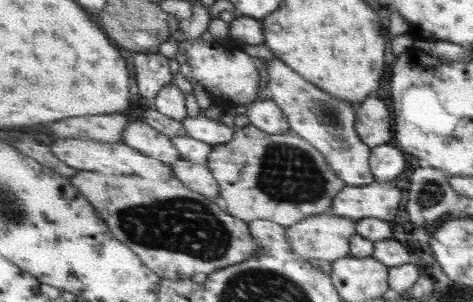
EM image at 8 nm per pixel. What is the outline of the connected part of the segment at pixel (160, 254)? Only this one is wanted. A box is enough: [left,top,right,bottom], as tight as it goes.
[70,170,262,280]

